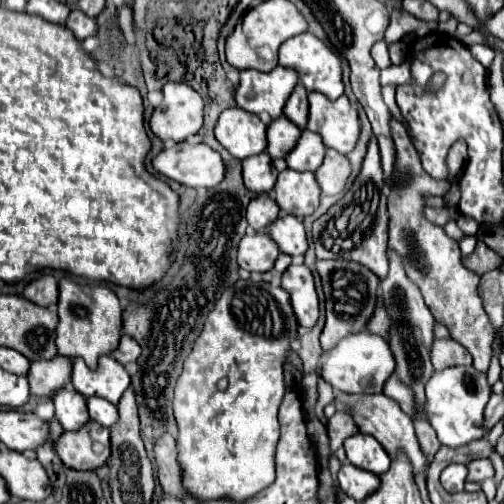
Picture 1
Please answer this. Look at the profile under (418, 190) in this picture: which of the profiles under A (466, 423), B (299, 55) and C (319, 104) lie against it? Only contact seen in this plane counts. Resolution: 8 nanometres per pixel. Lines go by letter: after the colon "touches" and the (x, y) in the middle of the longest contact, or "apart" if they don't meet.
A: touches (478, 369)
B: apart
C: apart

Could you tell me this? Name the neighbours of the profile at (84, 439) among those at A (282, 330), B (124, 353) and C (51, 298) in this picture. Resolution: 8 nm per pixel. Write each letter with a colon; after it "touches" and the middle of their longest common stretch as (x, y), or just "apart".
A: apart
B: apart
C: apart

